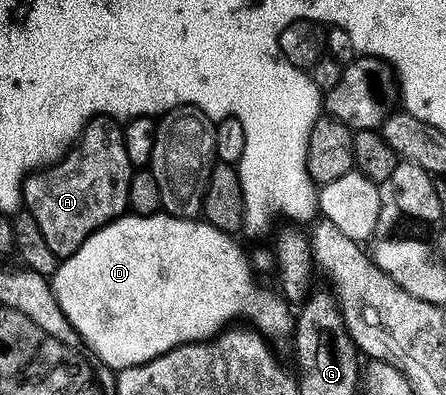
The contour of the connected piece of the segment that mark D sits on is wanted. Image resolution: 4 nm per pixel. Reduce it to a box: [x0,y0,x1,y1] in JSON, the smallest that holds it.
[52,214,295,370]

